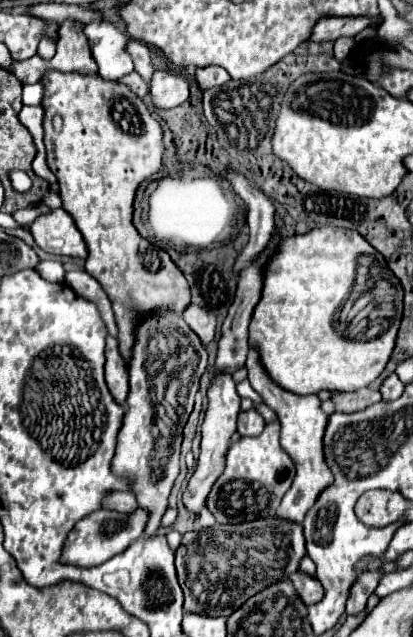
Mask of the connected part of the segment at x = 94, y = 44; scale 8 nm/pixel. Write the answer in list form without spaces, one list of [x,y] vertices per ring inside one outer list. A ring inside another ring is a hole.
[[[90,23],[84,27],[100,77],[116,81],[134,71],[132,57],[124,51],[128,35],[112,23]]]

